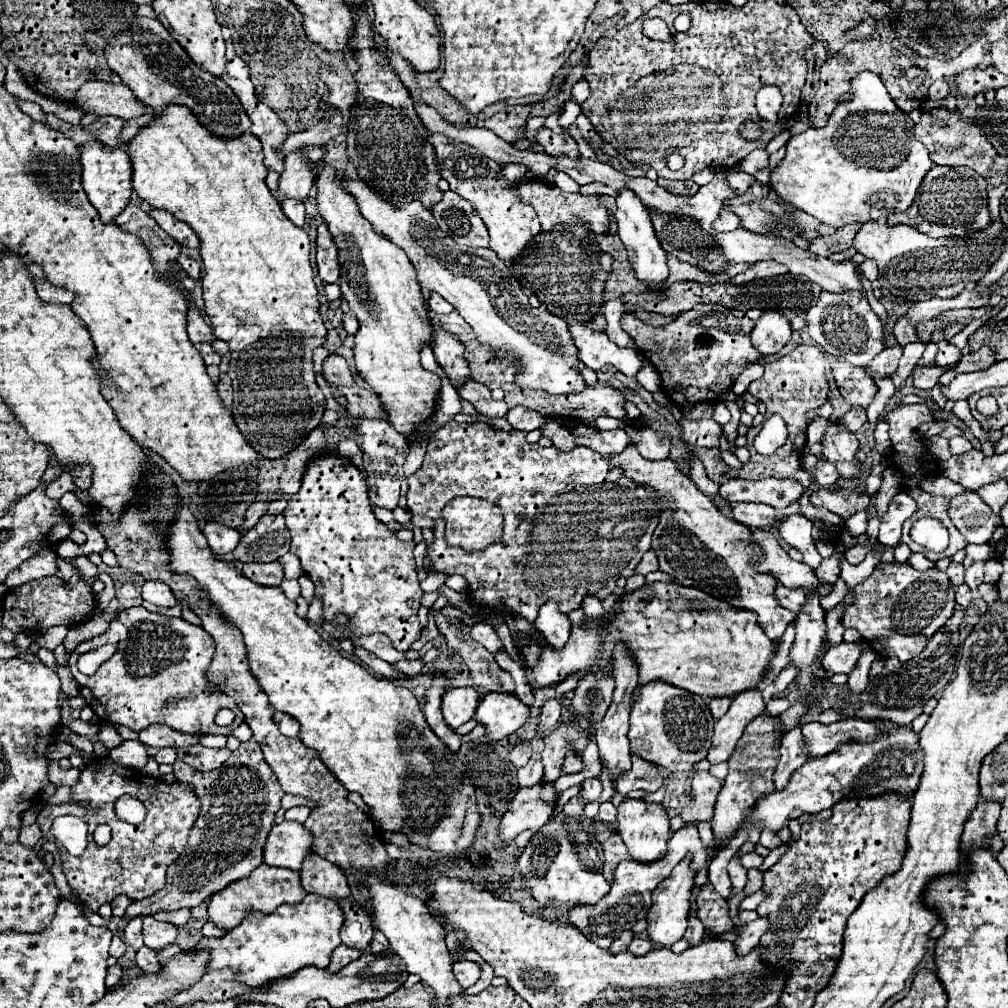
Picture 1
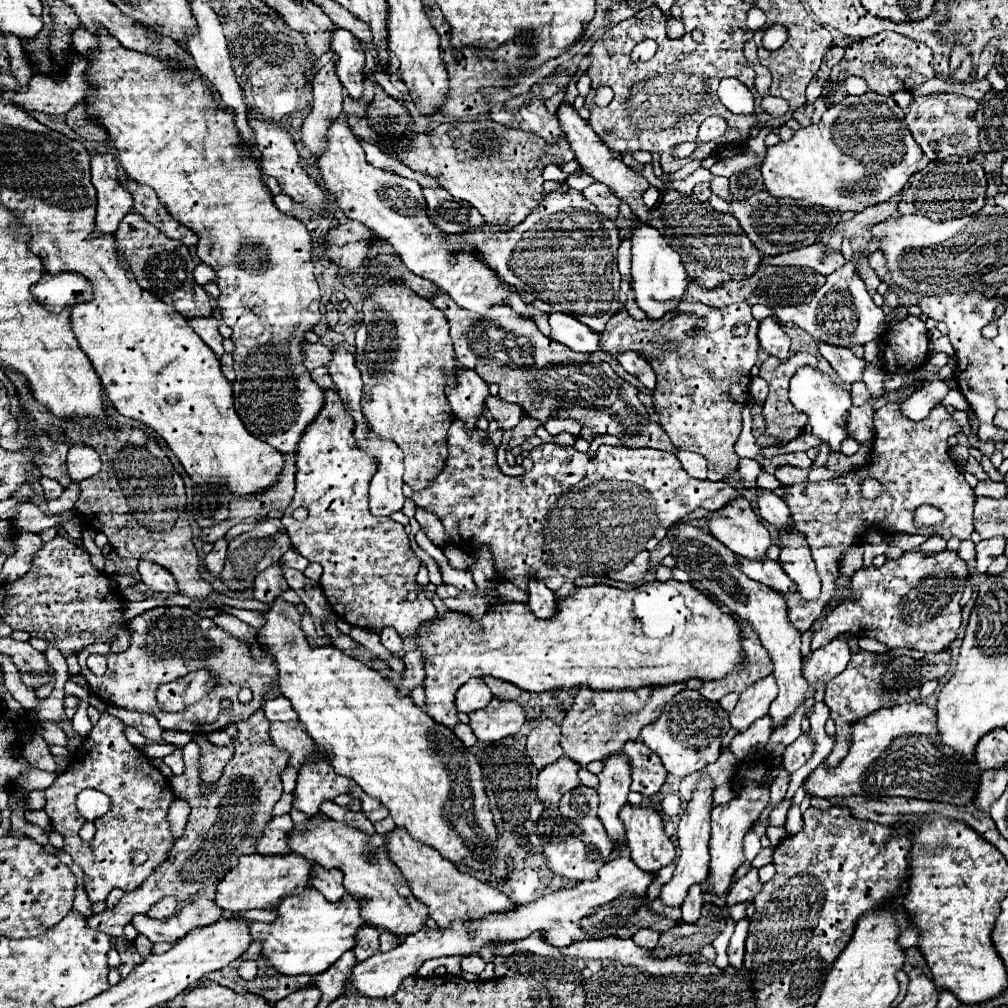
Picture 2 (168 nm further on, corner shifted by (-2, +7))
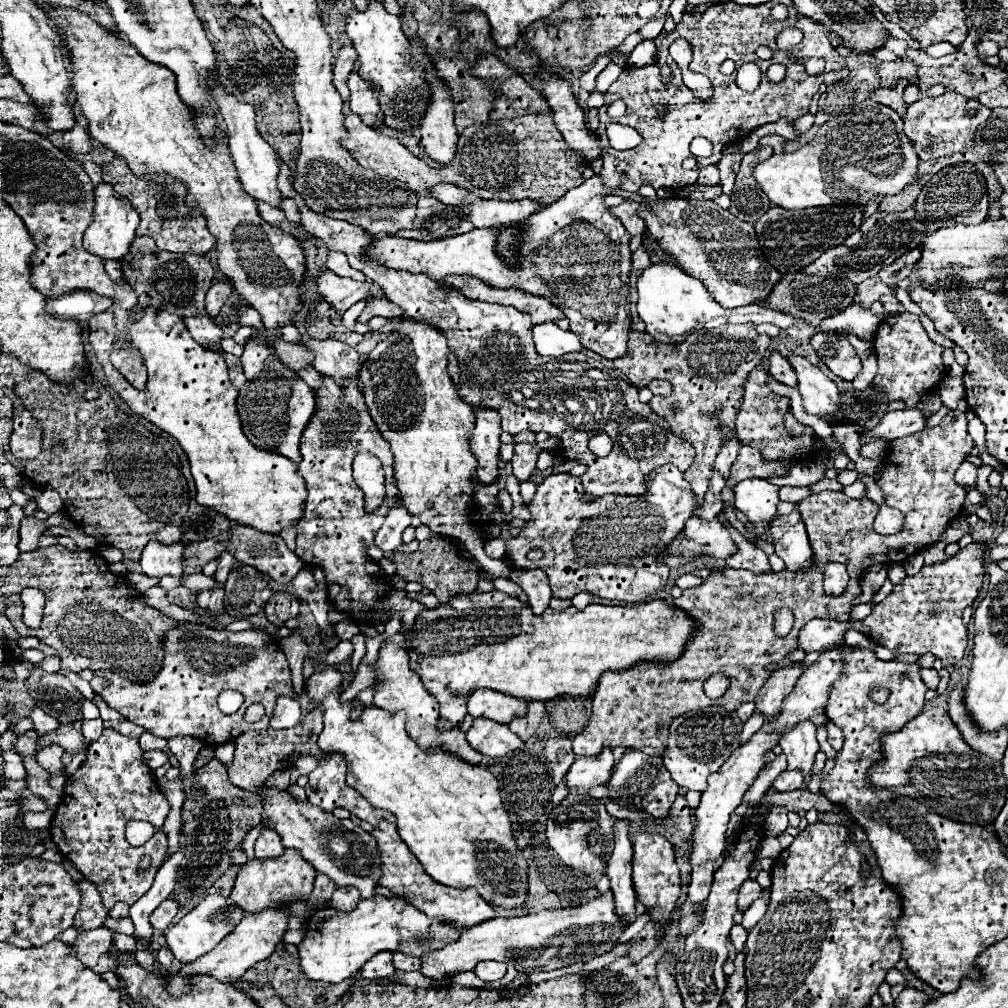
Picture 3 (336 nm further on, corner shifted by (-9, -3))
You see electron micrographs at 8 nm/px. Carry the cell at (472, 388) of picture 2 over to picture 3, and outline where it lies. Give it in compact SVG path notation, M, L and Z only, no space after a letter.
M475 408L475 426L469 432L469 444L477 458L477 480L491 484L499 476L499 412L491 408Z

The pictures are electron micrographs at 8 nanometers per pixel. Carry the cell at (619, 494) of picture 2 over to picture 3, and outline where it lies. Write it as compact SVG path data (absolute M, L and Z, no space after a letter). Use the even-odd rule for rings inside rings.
M667 464L649 474L649 488L645 494L639 496L639 502L609 502L609 500L613 500L613 496L595 498L587 494L581 486L579 476L565 472L551 474L537 486L537 494L527 506L533 518L519 528L519 536L511 536L509 532L511 522L507 520L507 514L501 510L501 504L497 504L497 508L491 512L489 526L501 528L499 538L505 542L505 556L513 568L525 570L539 566L541 570L547 572L555 598L573 598L577 592L587 590L607 600L623 600L629 604L643 602L665 586L669 578L669 566L663 562L661 554L667 548L667 542L673 542L673 538L683 530L685 520L693 516L697 508L697 498L691 486L687 486L683 472L679 472L677 466ZM535 546L541 548L545 554L539 562L529 562L527 552Z

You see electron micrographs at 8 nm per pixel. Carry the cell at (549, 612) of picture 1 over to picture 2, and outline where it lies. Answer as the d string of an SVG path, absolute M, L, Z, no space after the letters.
M530 576L528 582L528 606L538 618L552 616L552 612L556 610L556 594L546 588L544 582L536 580L536 576Z

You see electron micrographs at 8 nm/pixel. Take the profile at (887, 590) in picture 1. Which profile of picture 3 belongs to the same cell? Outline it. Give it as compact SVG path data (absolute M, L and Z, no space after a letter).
M969 544L967 548L959 550L953 558L945 560L945 562L937 562L937 564L925 564L915 576L905 576L901 580L901 584L893 586L893 592L879 602L873 612L865 618L865 620L857 620L857 622L839 622L839 620L811 620L807 622L807 626L803 626L803 630L799 632L799 648L803 648L805 652L821 652L821 650L831 650L833 646L837 646L847 630L857 630L861 634L865 634L871 642L881 644L885 648L889 648L895 654L915 654L915 656L923 656L927 652L935 654L943 666L953 666L957 664L967 648L967 628L961 620L963 610L973 604L973 600L977 598L981 584L983 584L983 560L985 560L985 552L983 552L983 544Z

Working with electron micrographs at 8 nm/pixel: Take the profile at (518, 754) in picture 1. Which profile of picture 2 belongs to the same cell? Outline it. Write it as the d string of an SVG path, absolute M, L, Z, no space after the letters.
M544 720L538 726L534 726L528 736L526 750L538 770L562 758L564 752L560 746L560 726L552 720Z

